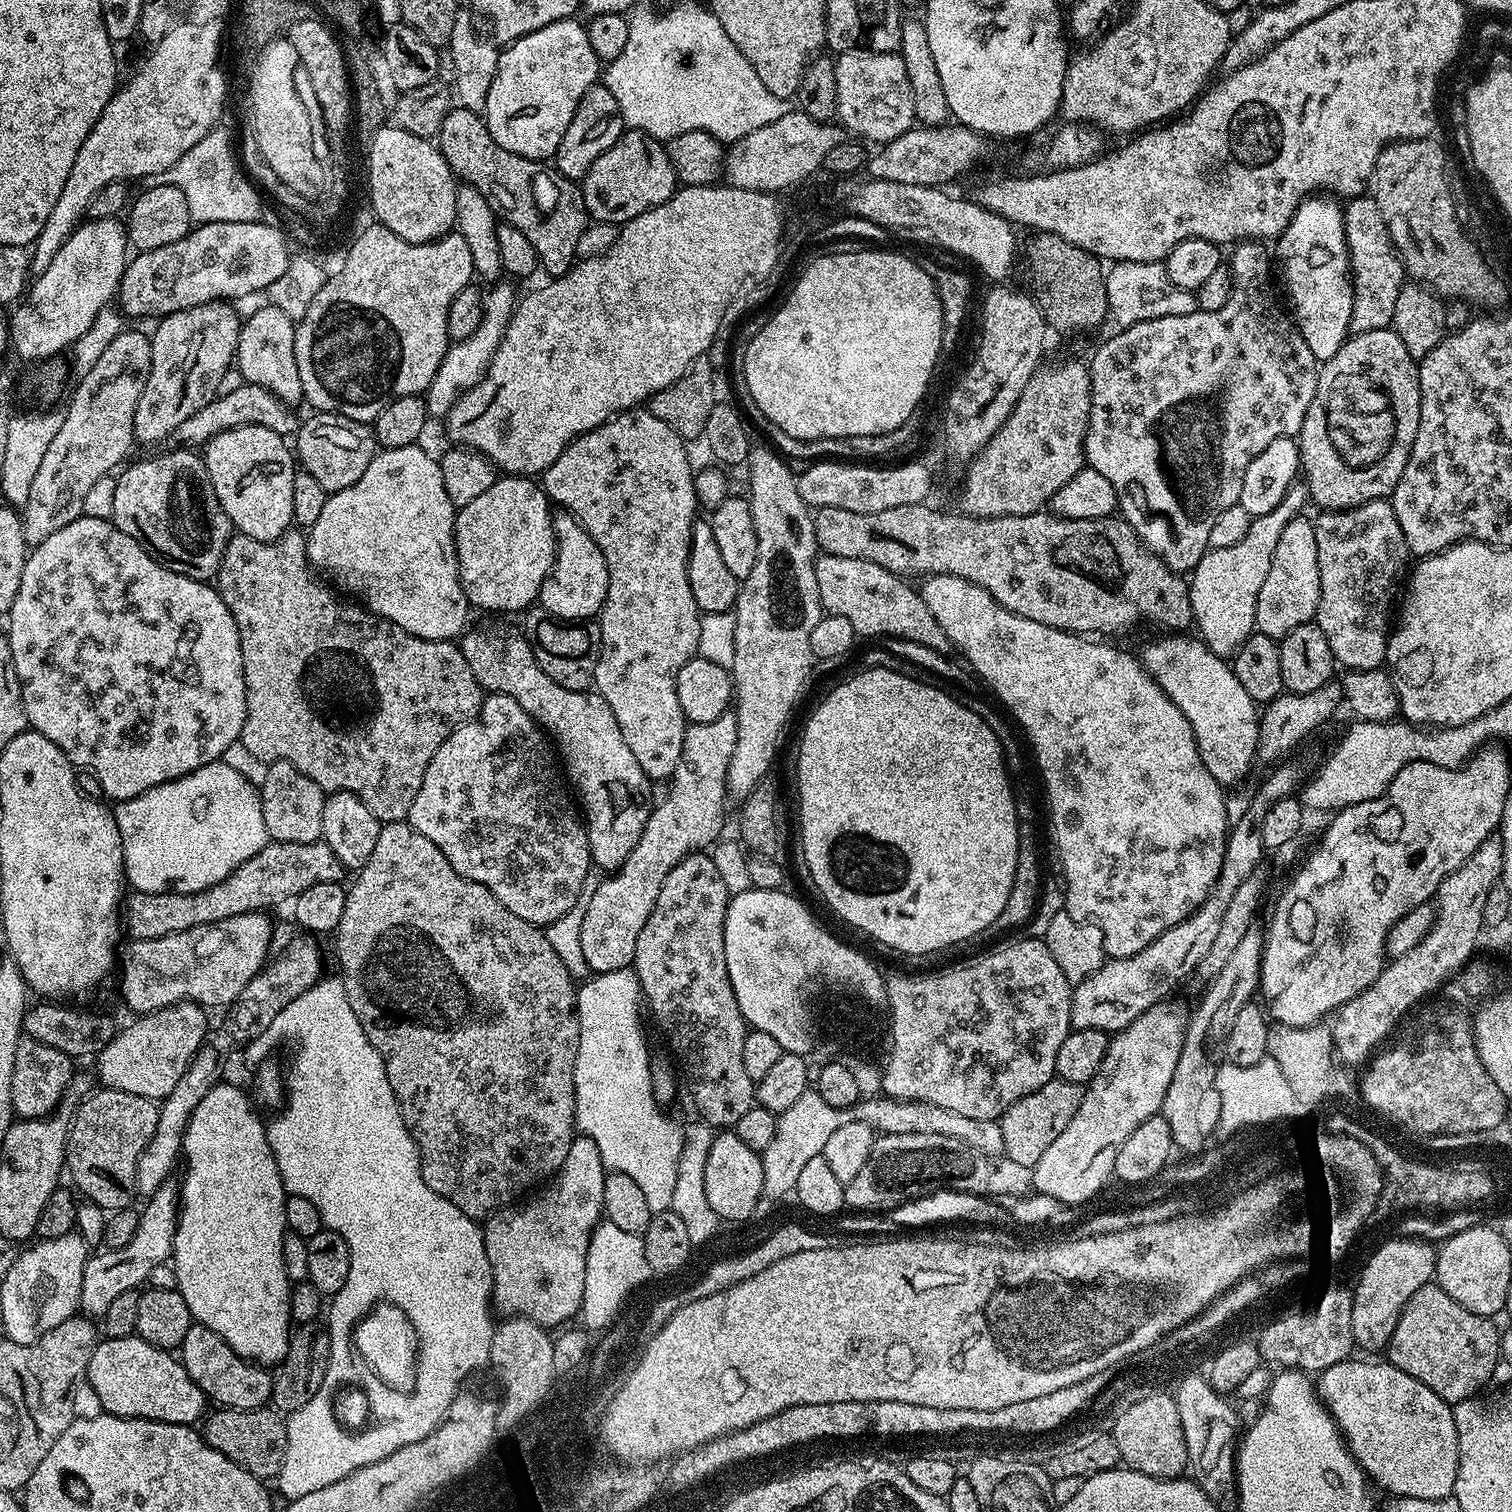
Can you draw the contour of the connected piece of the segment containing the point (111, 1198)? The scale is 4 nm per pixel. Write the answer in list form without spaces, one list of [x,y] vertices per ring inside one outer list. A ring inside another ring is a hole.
[[[101,1087],[99,1090],[93,1091],[91,1094],[84,1097],[81,1100],[80,1105],[76,1108],[76,1115],[72,1117],[72,1126],[68,1129],[68,1149],[64,1152],[64,1159],[66,1161],[67,1175],[72,1175],[71,1183],[78,1189],[80,1187],[79,1195],[83,1197],[85,1201],[98,1205],[99,1208],[103,1208],[105,1213],[111,1214],[118,1212],[122,1208],[127,1208],[133,1203],[132,1199],[138,1196],[136,1189],[136,1171],[138,1170],[138,1160],[142,1156],[142,1152],[145,1150],[147,1143],[154,1138],[154,1130],[157,1129],[159,1116],[159,1107],[157,1101],[148,1100],[145,1097],[139,1097],[138,1094],[130,1094],[125,1090],[118,1090],[112,1088]]]

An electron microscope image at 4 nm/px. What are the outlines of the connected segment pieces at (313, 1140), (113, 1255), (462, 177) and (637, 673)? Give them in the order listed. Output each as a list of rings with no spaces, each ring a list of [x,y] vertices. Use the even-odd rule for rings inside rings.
[[[321,978],[316,984],[310,986],[304,994],[299,994],[298,998],[294,998],[284,1010],[275,1015],[274,1022],[271,1022],[270,1026],[262,1034],[254,1038],[250,1043],[251,1046],[245,1047],[242,1054],[248,1060],[256,1060],[255,1062],[267,1061],[271,1057],[268,1055],[271,1054],[274,1046],[282,1043],[287,1036],[296,1043],[296,1049],[292,1052],[292,1065],[286,1068],[286,1095],[282,1101],[282,1107],[273,1115],[277,1116],[272,1121],[269,1119],[266,1124],[268,1141],[270,1142],[270,1150],[274,1154],[274,1162],[278,1162],[278,1174],[282,1174],[285,1193],[288,1196],[310,1198],[310,1202],[314,1202],[315,1208],[318,1209],[318,1214],[322,1214],[322,1222],[325,1229],[329,1232],[342,1234],[342,1238],[346,1238],[346,1246],[350,1246],[350,1274],[346,1278],[346,1286],[342,1286],[342,1290],[338,1290],[335,1296],[331,1297],[330,1303],[333,1306],[352,1306],[354,1314],[352,1314],[350,1322],[356,1316],[366,1317],[370,1315],[373,1308],[381,1304],[391,1304],[393,1308],[402,1310],[402,1314],[406,1314],[406,1318],[410,1318],[410,1322],[414,1322],[413,1337],[417,1339],[418,1347],[416,1347],[416,1350],[419,1356],[419,1359],[409,1372],[414,1378],[414,1387],[411,1390],[402,1390],[406,1392],[391,1392],[388,1388],[382,1389],[376,1396],[376,1405],[374,1403],[371,1405],[370,1412],[374,1419],[367,1426],[364,1426],[369,1426],[369,1428],[362,1429],[356,1437],[352,1437],[348,1436],[349,1429],[345,1427],[338,1415],[338,1393],[344,1390],[339,1390],[339,1388],[344,1388],[347,1384],[352,1388],[356,1388],[359,1386],[360,1379],[363,1376],[379,1377],[378,1367],[376,1364],[371,1364],[371,1362],[362,1358],[364,1345],[359,1339],[360,1333],[355,1326],[346,1324],[346,1332],[344,1334],[328,1334],[330,1338],[330,1354],[328,1355],[326,1378],[322,1378],[322,1386],[318,1390],[316,1397],[310,1402],[306,1402],[306,1406],[302,1410],[291,1412],[286,1420],[288,1425],[286,1446],[288,1449],[280,1467],[278,1483],[280,1483],[281,1494],[291,1501],[301,1498],[302,1495],[310,1494],[311,1491],[322,1490],[323,1487],[330,1486],[331,1483],[336,1483],[339,1479],[346,1478],[347,1475],[350,1475],[360,1467],[376,1463],[380,1459],[394,1454],[400,1447],[404,1447],[408,1443],[416,1443],[435,1431],[450,1412],[451,1404],[461,1395],[460,1383],[475,1368],[480,1368],[483,1364],[485,1367],[489,1363],[488,1355],[490,1354],[492,1333],[494,1331],[494,1319],[492,1320],[492,1316],[494,1317],[494,1305],[492,1302],[492,1263],[486,1254],[484,1233],[481,1225],[477,1221],[471,1220],[466,1214],[462,1214],[462,1210],[458,1210],[458,1206],[454,1206],[454,1202],[442,1198],[442,1194],[434,1194],[434,1190],[430,1190],[430,1186],[426,1186],[420,1169],[418,1146],[402,1118],[396,1095],[390,1086],[390,1078],[386,1078],[386,1066],[377,1052],[374,1051],[370,1038],[364,1036],[364,1031],[356,1023],[354,1010],[350,1010],[350,998],[346,998],[346,986],[343,979],[327,980],[327,978]]]
[[[172,1178],[167,1179],[144,1200],[144,1208],[139,1209],[138,1230],[134,1230],[134,1238],[130,1238],[126,1246],[97,1251],[100,1252],[97,1256],[96,1253],[89,1255],[82,1270],[79,1311],[83,1315],[89,1318],[103,1318],[110,1302],[114,1302],[118,1294],[126,1294],[147,1285],[150,1270],[154,1270],[154,1266],[159,1264],[169,1263],[180,1206],[180,1184],[174,1181]]]
[[[453,106],[446,118],[442,118],[438,147],[457,181],[474,186],[478,194],[487,198],[503,223],[526,234],[538,254],[540,268],[548,271],[549,277],[571,270],[578,259],[582,234],[590,223],[577,181],[567,180],[547,163],[502,150],[489,134],[483,115],[459,106]]]
[[[637,406],[627,412],[619,413],[589,432],[571,440],[558,454],[558,458],[542,473],[542,487],[548,495],[549,501],[561,509],[567,510],[576,517],[576,521],[594,538],[598,550],[602,550],[602,558],[606,558],[606,570],[608,571],[608,589],[604,604],[598,613],[600,625],[600,653],[594,670],[595,691],[614,710],[614,718],[618,718],[618,730],[622,730],[622,738],[626,738],[626,746],[630,746],[630,754],[634,754],[638,766],[642,766],[649,781],[671,781],[674,774],[674,766],[678,766],[678,758],[682,758],[682,738],[686,721],[682,714],[682,706],[678,706],[678,690],[676,679],[678,670],[686,666],[693,656],[698,653],[698,630],[700,629],[701,610],[694,602],[694,594],[690,594],[690,578],[688,577],[688,555],[690,554],[690,538],[692,537],[692,523],[698,519],[698,503],[695,496],[695,482],[693,480],[694,467],[688,461],[689,445],[662,418],[648,411],[647,407]]]

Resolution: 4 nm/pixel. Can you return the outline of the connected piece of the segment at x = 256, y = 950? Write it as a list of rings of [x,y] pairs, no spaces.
[[[263,911],[238,914],[234,918],[222,918],[222,922],[194,926],[166,938],[132,940],[129,948],[123,949],[118,960],[120,972],[120,996],[132,1014],[145,1014],[180,1001],[192,1001],[205,1010],[227,1009],[243,994],[250,980],[258,975],[269,959],[268,947],[272,944],[272,920]]]

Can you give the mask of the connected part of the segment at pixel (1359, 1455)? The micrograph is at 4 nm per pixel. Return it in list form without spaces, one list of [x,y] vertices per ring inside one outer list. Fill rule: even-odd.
[[[1349,1358],[1327,1367],[1316,1378],[1317,1396],[1332,1415],[1348,1450],[1365,1475],[1376,1485],[1399,1499],[1417,1502],[1449,1499],[1456,1482],[1458,1438],[1454,1424],[1453,1407],[1440,1398],[1425,1383],[1398,1370],[1387,1362],[1360,1362]]]

